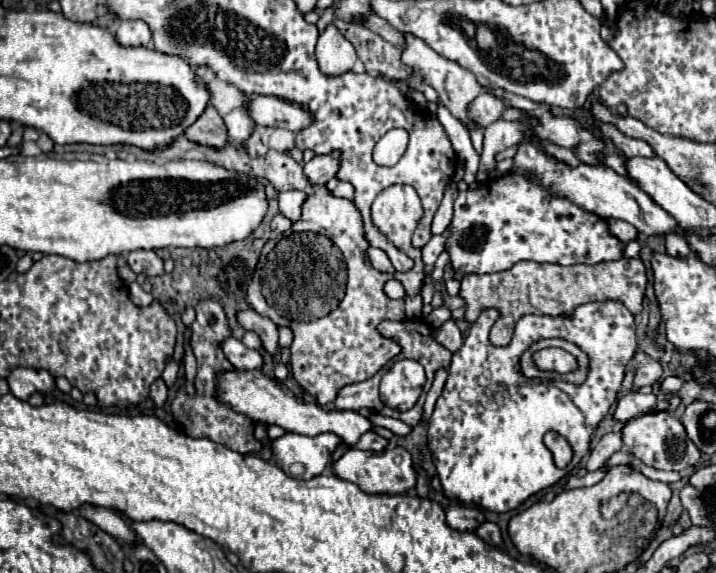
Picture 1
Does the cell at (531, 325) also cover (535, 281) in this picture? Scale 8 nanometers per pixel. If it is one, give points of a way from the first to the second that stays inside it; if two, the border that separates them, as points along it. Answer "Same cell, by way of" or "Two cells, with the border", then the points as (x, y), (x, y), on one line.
Two cells, with the border (498, 346), (504, 347), (508, 346), (508, 344), (511, 343), (516, 322), (522, 316), (528, 314), (546, 315), (553, 317), (572, 316)

